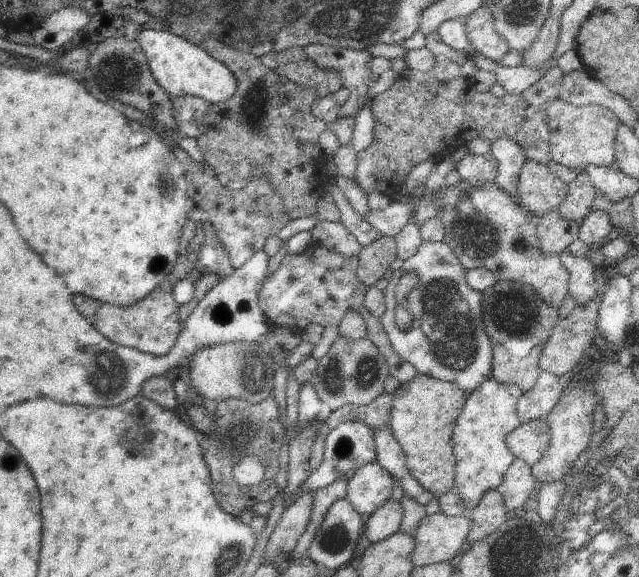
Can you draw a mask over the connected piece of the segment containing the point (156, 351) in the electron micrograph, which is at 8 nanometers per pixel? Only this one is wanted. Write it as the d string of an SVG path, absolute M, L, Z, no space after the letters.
M157 286L142 301L131 307L117 308L111 304L103 304L93 318L93 326L105 338L119 346L131 347L142 353L162 357L169 354L181 332L178 307L179 304L175 302L173 293L165 292L163 288Z

